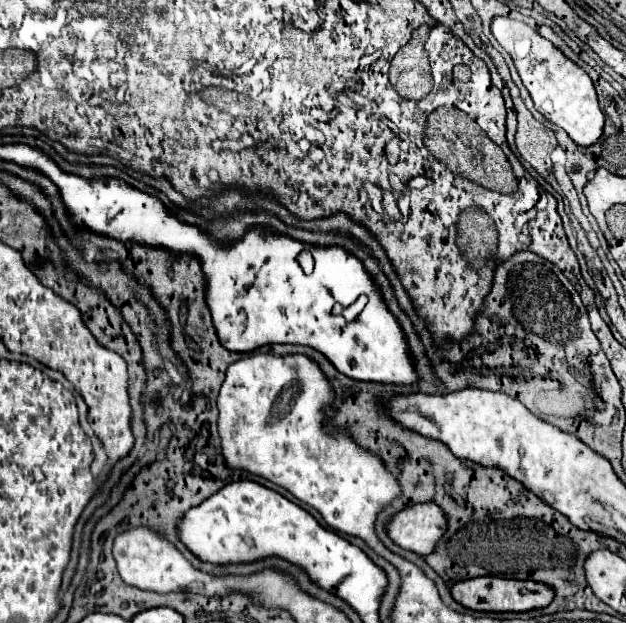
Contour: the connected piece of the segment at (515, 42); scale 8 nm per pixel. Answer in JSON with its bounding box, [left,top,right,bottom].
[492,17,606,145]

